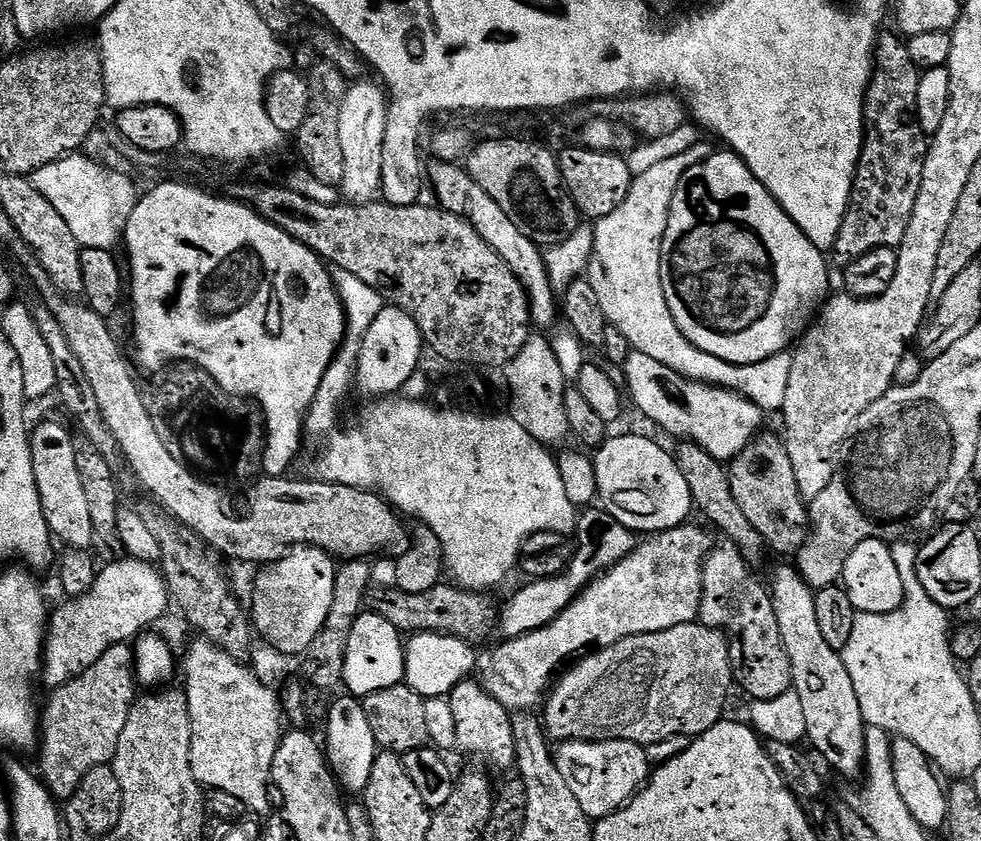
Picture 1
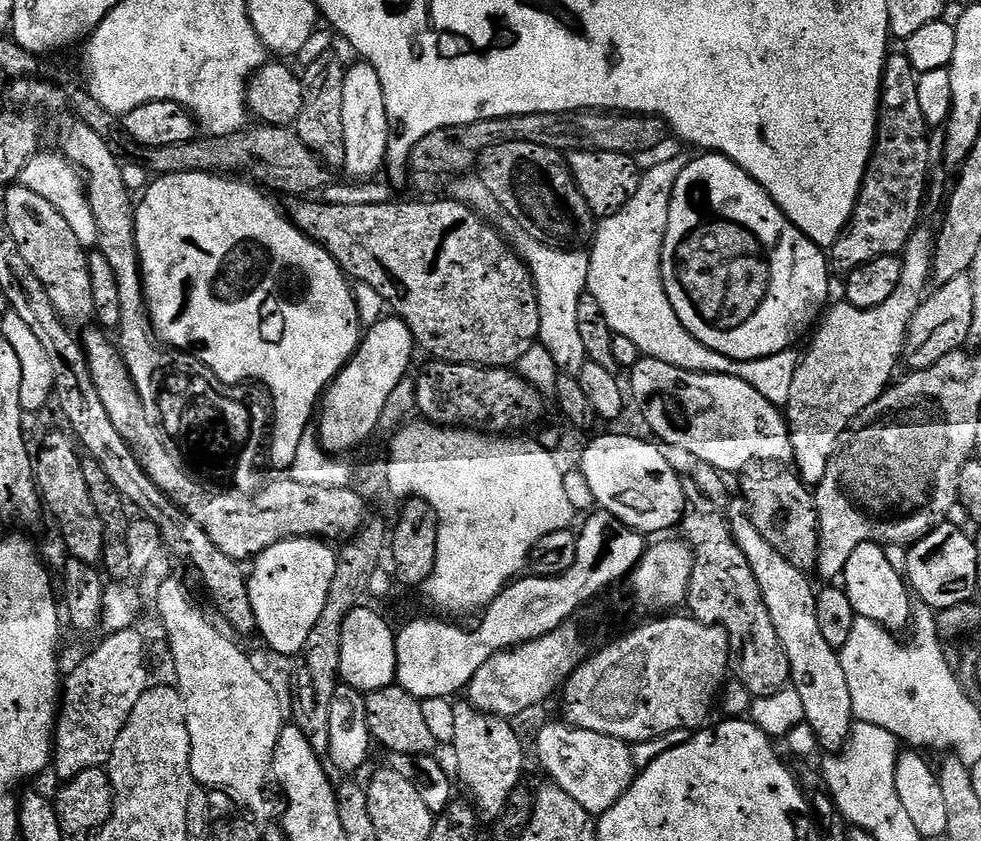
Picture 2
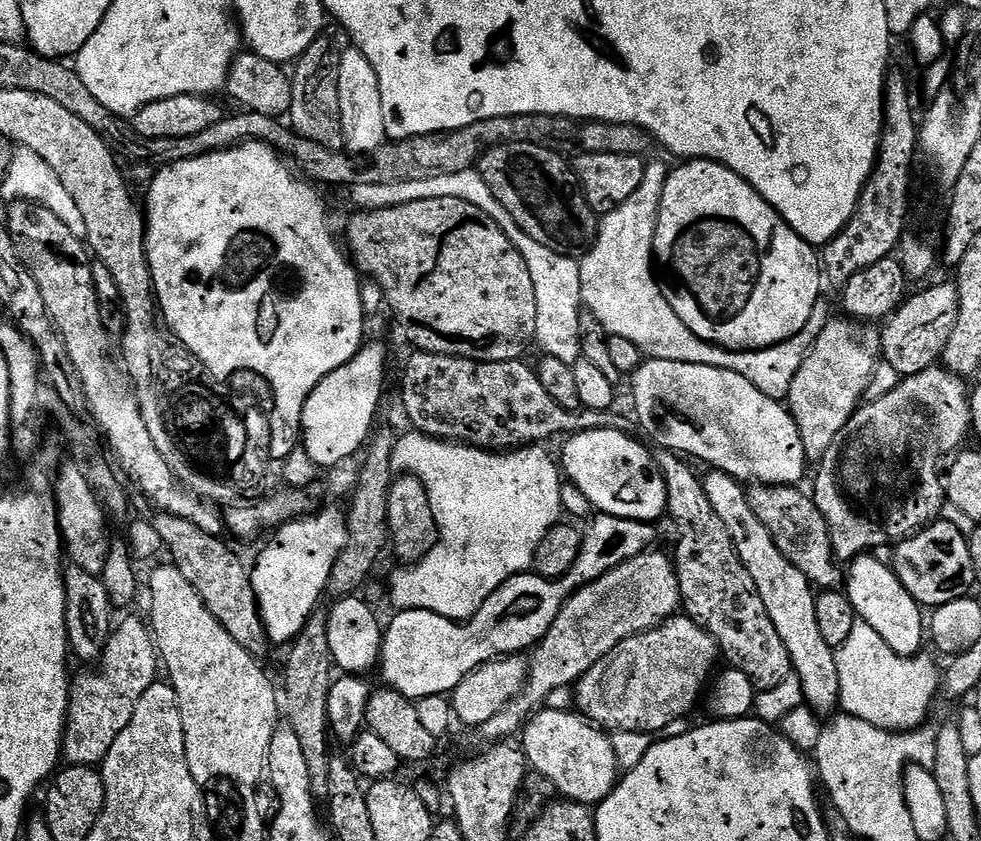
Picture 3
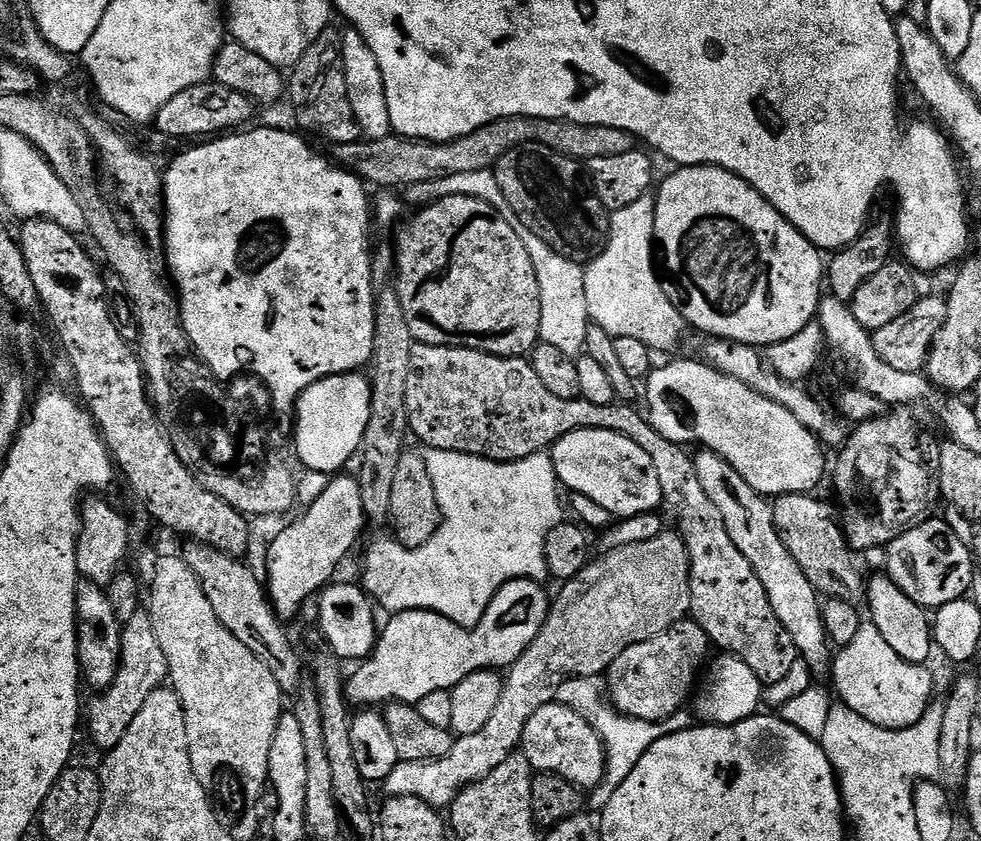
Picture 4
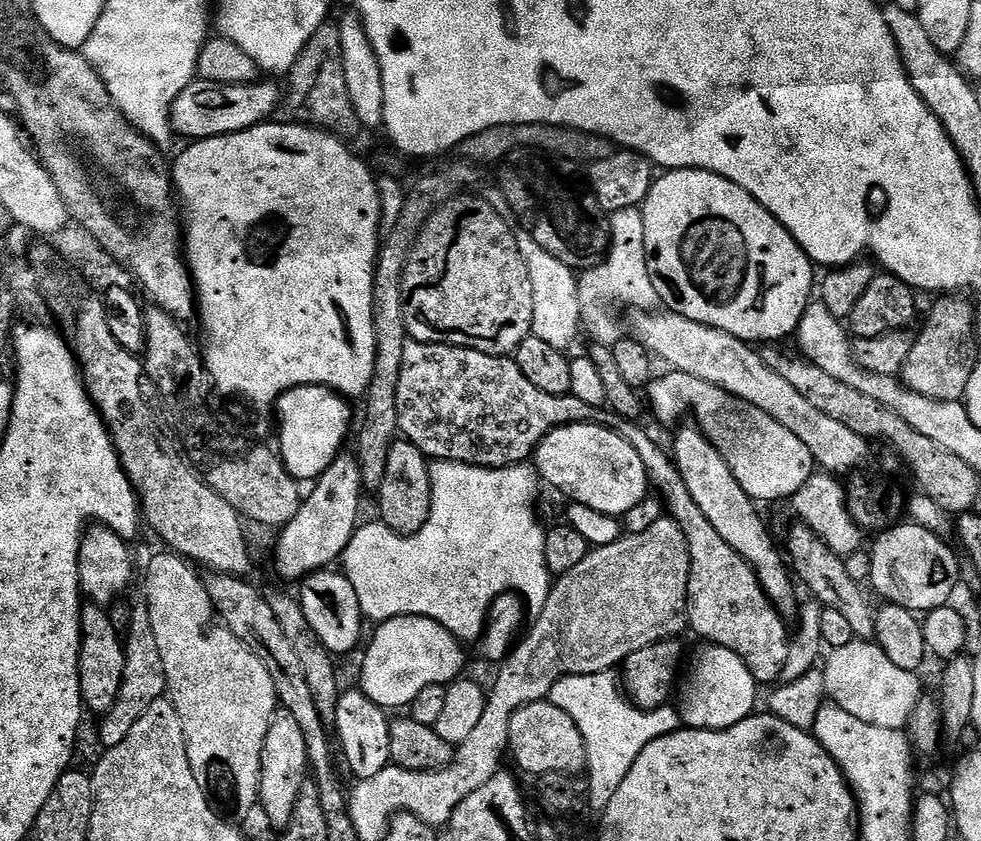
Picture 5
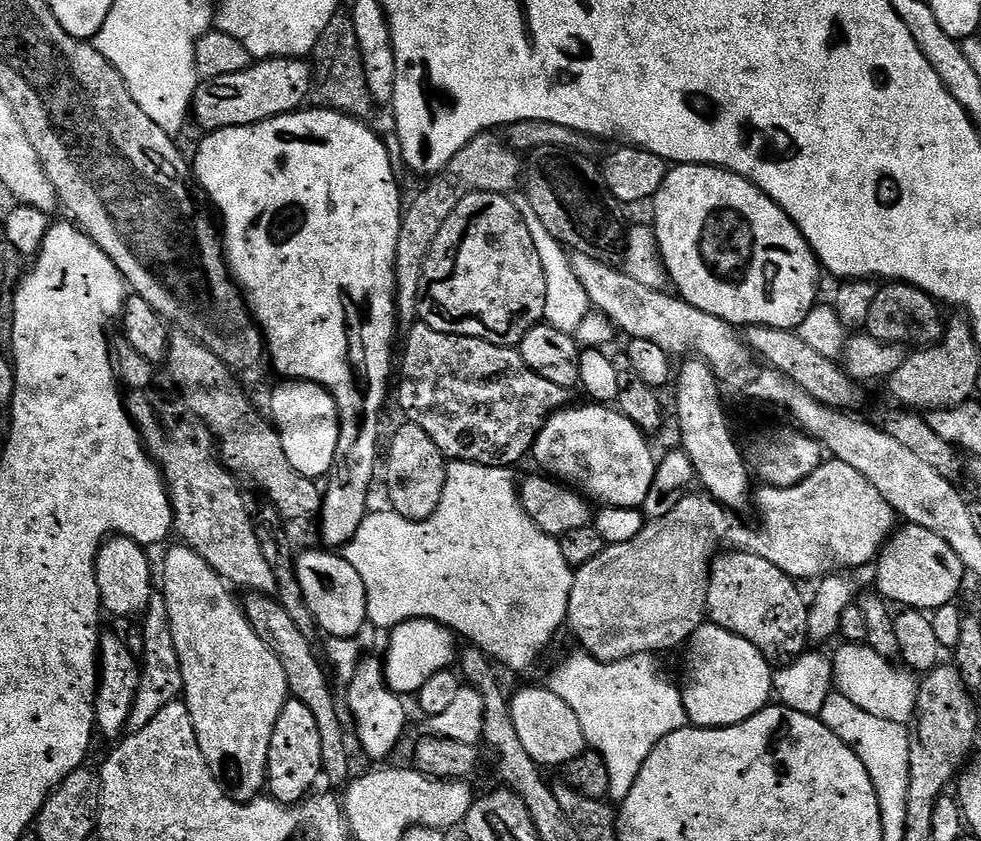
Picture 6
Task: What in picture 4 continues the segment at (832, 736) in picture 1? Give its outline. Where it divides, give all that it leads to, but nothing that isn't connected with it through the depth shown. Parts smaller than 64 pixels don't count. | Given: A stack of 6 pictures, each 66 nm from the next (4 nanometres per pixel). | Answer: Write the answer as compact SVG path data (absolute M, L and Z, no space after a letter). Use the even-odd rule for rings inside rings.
M700 450L697 453L694 459L701 493L707 499L708 496L712 499L709 501L722 514L722 522L726 522L726 530L734 546L738 546L738 550L742 550L750 566L754 566L770 598L770 606L774 614L778 614L782 626L790 634L790 638L794 638L796 651L809 664L813 677L827 677L834 652L823 626L822 600L810 582L810 578L802 574L802 566L798 566L790 550L786 550L774 526L771 503L753 490L746 482L746 478L742 478L742 474L738 474L738 470L734 470L734 466L730 466L718 454L707 450Z

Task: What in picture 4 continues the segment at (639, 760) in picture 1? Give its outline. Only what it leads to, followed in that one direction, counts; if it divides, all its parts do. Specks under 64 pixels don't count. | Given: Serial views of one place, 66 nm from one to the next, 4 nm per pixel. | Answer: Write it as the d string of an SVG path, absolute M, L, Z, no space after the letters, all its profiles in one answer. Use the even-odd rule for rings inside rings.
M553 702L534 710L534 718L526 722L522 755L532 763L537 773L552 772L575 784L581 790L597 788L604 782L604 772L608 768L608 753L599 734L582 719L567 703Z

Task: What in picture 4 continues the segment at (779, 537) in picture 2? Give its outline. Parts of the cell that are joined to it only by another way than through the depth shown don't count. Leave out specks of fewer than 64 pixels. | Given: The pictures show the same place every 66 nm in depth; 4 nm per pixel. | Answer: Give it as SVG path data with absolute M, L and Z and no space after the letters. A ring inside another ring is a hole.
M790 493L771 501L774 526L794 562L802 566L802 574L810 578L817 593L825 597L855 598L866 592L866 575L856 565L857 557L849 548L841 525L832 517L832 512L812 494Z

